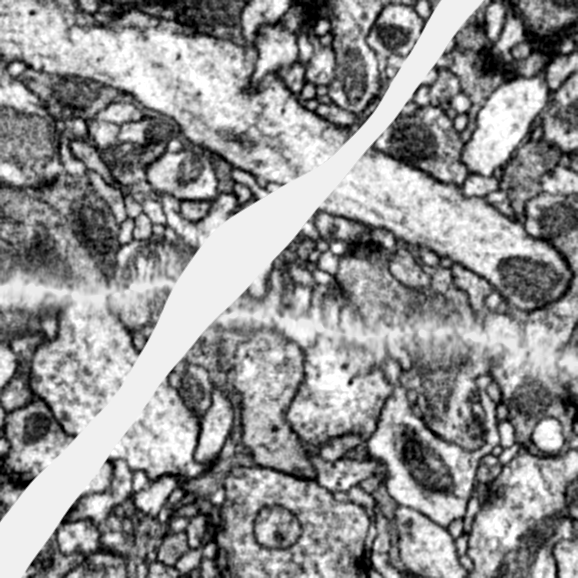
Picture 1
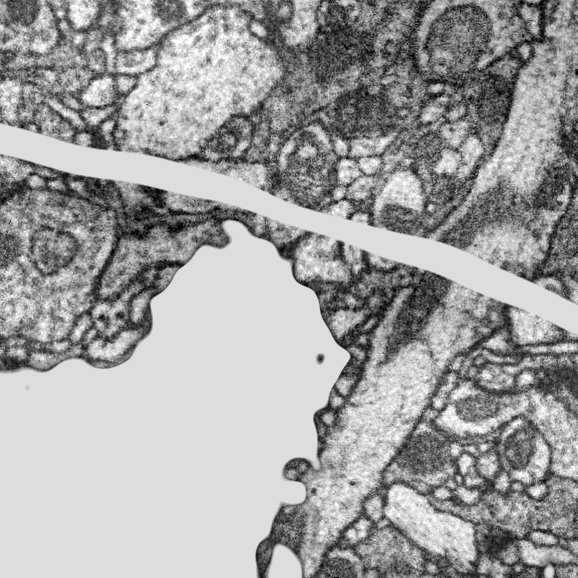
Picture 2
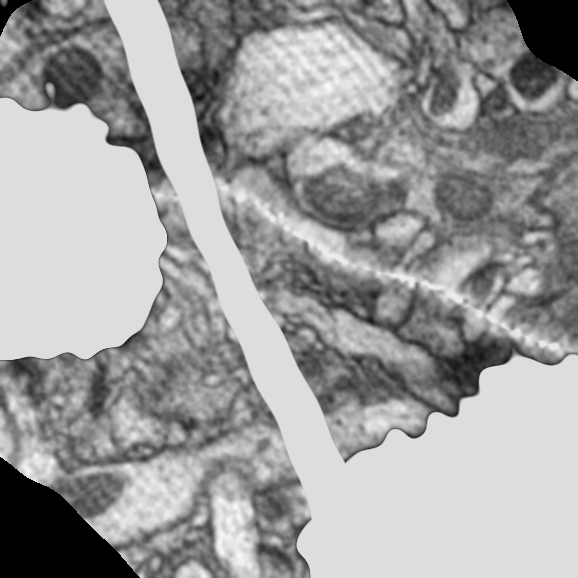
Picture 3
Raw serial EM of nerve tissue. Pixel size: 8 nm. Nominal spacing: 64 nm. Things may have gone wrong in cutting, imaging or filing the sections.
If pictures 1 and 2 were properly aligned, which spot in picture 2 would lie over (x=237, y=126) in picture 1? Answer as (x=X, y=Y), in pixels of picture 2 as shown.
(x=440, y=290)

